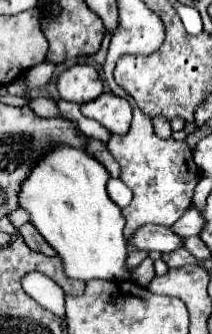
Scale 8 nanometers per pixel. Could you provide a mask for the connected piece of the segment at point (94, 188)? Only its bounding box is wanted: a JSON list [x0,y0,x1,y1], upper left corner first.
[19,147,131,283]

